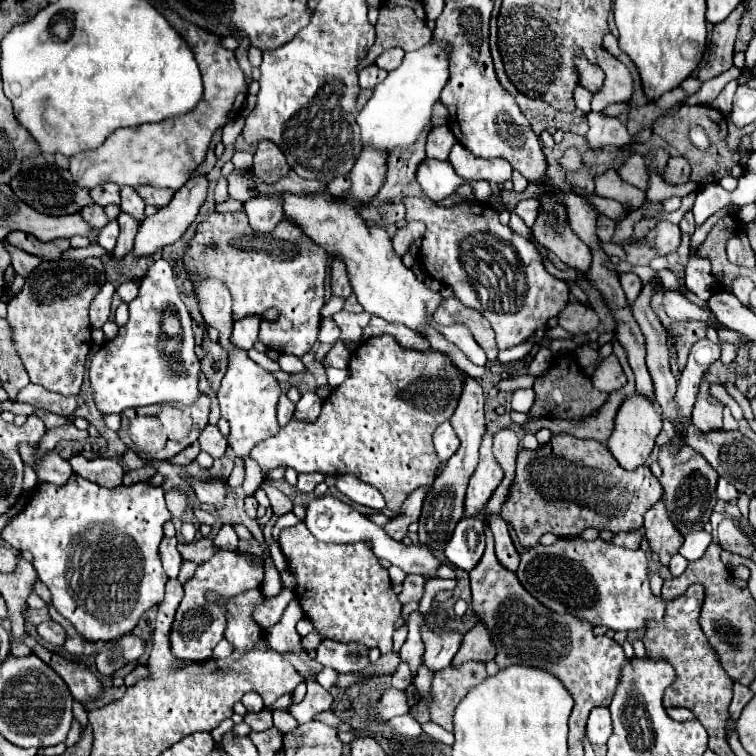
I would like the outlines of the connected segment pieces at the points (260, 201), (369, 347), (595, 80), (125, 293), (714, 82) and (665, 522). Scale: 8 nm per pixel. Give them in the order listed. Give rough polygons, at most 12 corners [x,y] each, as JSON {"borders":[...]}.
{"borders":[[[282,193],[248,199],[254,231],[272,231],[284,217]],[[354,349],[316,421],[250,457],[350,473],[398,515],[438,475],[432,433],[460,397],[440,351]],[[578,59],[580,85],[596,93],[602,87],[604,71]],[[132,281],[124,283],[116,289],[124,303],[138,295],[138,285]],[[732,66],[704,82],[682,105],[710,105],[722,89],[742,76]],[[662,499],[646,511],[644,531],[662,565],[684,537]]]}

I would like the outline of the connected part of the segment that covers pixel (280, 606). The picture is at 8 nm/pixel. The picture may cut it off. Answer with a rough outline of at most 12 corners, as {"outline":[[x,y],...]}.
{"outline":[[292,593],[266,599],[256,607],[256,623],[276,625]]}

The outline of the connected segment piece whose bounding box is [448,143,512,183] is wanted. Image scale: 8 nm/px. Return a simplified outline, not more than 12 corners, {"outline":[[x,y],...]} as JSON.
{"outline":[[460,143],[448,161],[462,179],[504,183],[512,165],[504,159],[478,159]]}

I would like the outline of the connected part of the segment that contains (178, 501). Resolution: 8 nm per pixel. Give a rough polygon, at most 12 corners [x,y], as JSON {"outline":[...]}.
{"outline":[[166,491],[166,505],[174,519],[182,519],[190,509],[188,493]]}

